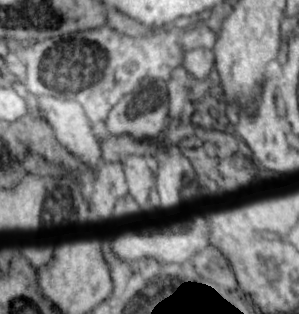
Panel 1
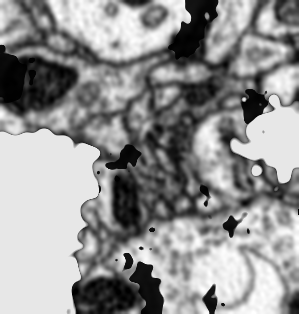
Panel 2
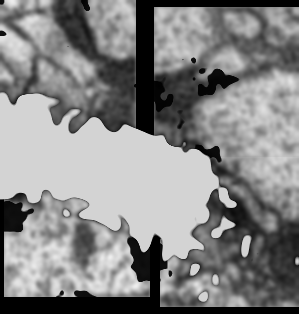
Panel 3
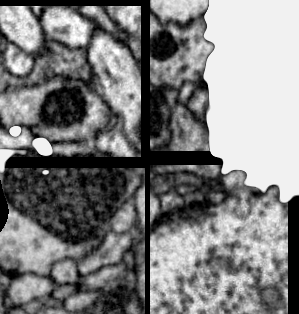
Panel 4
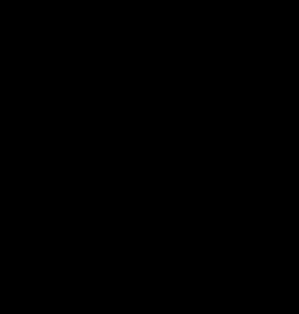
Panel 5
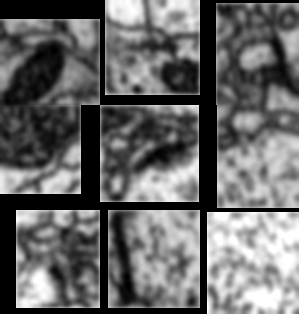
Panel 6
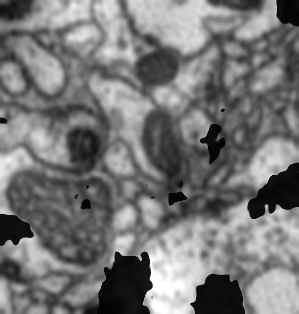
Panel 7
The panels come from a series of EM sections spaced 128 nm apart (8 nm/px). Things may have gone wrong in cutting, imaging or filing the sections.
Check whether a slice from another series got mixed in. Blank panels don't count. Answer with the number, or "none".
3

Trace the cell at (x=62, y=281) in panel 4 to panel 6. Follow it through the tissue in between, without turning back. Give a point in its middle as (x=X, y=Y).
(x=63, y=215)

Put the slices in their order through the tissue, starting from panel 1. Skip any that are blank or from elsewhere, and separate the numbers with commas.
1, 2, 7, 4, 6

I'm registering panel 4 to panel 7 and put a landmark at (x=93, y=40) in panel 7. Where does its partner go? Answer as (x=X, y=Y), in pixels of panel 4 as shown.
(x=95, y=34)

